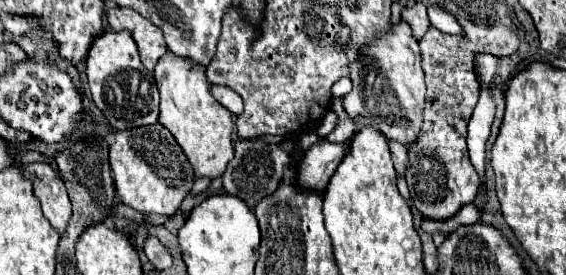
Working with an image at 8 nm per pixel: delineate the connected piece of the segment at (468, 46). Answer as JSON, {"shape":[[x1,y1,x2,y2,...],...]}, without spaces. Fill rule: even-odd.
{"shape":[[460,20,466,36,444,34,430,26,420,40,422,70,426,74,426,110,418,142,408,148,410,168,406,182,414,206,430,220,448,220,456,216,462,206,476,200,480,180,466,152,466,128,472,110,478,102,480,84,474,72,474,56,488,52,494,56,510,56,518,48,518,38,502,24,476,26]]}

